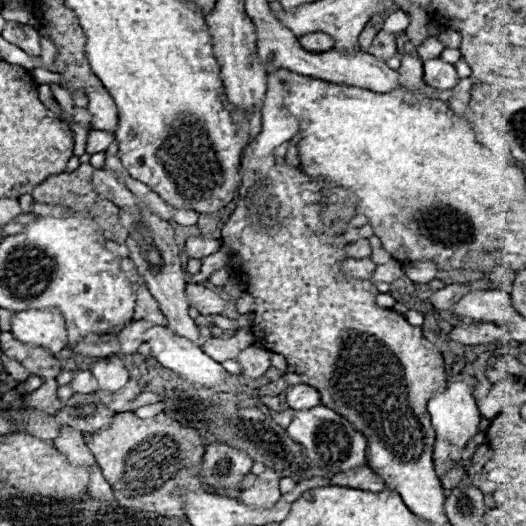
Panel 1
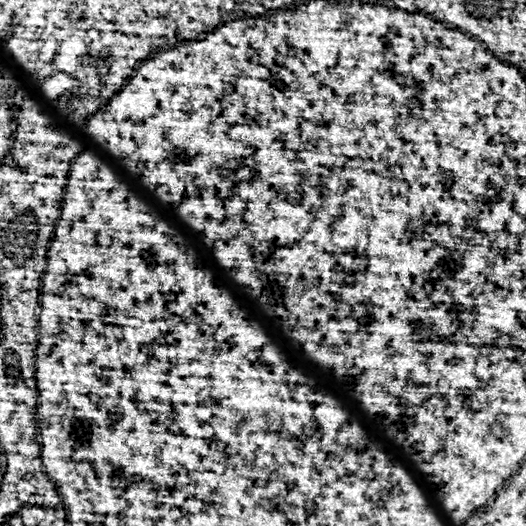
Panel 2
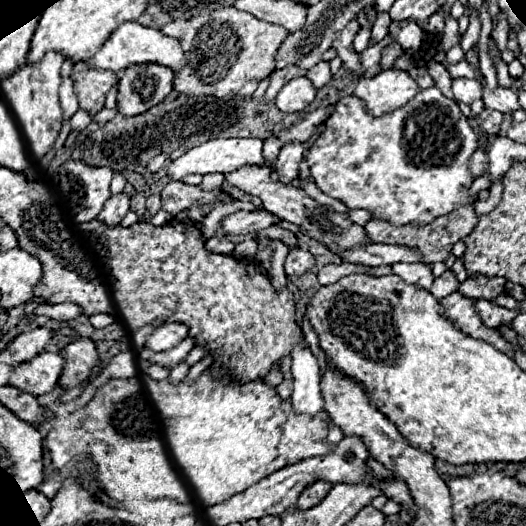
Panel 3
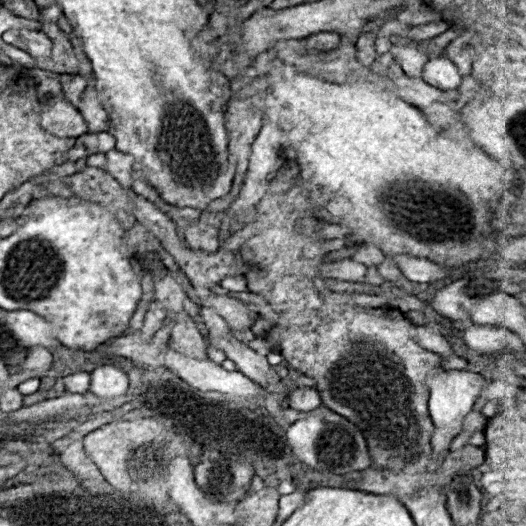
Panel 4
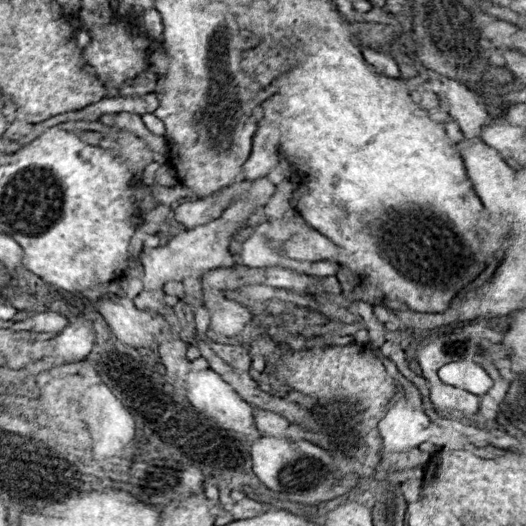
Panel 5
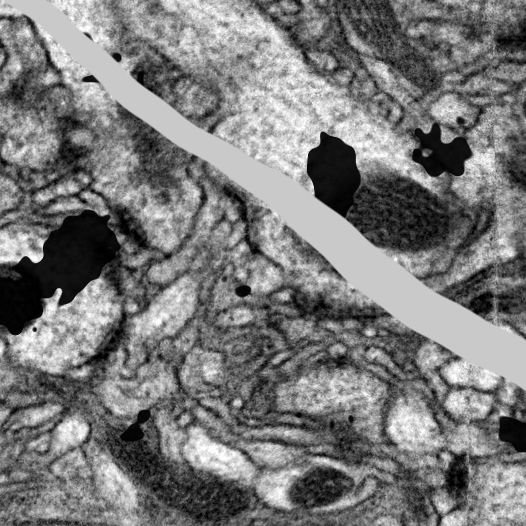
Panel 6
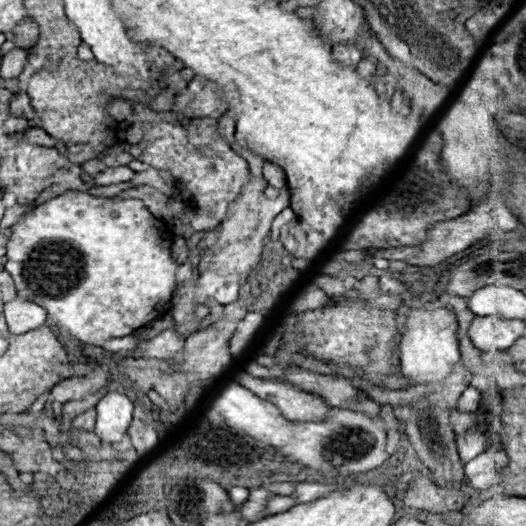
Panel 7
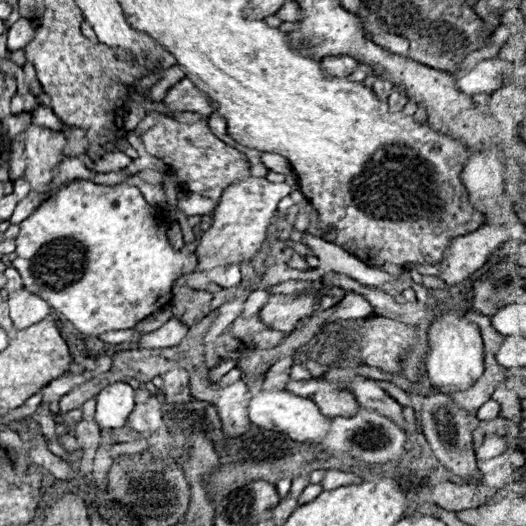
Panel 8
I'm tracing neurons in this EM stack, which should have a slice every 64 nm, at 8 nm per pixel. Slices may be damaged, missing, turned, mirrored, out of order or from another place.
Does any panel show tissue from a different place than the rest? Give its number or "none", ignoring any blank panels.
2

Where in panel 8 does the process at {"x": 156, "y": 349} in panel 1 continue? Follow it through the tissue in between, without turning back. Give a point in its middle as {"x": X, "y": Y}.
{"x": 303, "y": 421}

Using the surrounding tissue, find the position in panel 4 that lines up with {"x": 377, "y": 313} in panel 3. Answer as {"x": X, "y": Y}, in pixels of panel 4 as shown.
{"x": 171, "y": 155}

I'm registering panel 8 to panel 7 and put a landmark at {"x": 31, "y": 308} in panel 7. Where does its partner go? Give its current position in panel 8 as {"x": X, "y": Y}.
{"x": 36, "y": 303}

